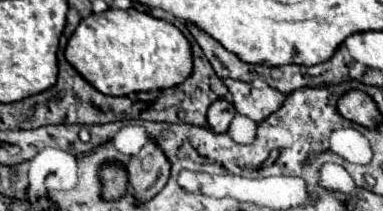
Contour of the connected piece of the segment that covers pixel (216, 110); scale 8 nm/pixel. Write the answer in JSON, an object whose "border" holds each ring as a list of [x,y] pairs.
{"border":[[[217,99],[211,107],[209,107],[209,113],[207,113],[207,119],[209,119],[209,125],[215,133],[225,133],[235,117],[237,109],[233,103],[229,103],[227,99]]]}

